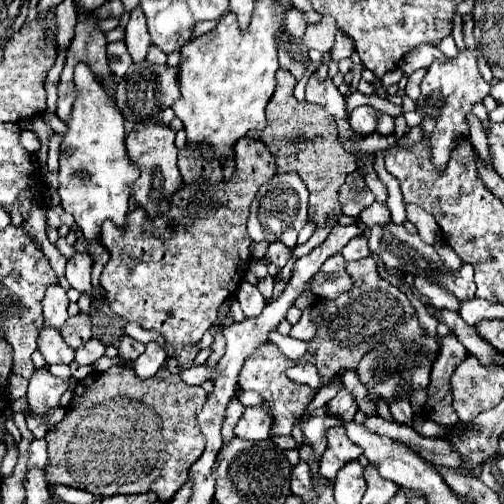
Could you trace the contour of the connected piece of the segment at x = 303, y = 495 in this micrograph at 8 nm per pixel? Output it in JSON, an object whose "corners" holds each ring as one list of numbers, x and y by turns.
{"corners":[[300,461,294,469,292,469,292,479,290,479,290,489,294,495,298,495,304,503,314,503,316,501,316,489,312,485,312,475,310,475,310,467]]}

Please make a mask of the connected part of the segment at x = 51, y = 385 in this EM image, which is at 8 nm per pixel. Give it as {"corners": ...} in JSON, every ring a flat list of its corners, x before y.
{"corners":[[36,369,28,387,28,415,48,417,50,411,60,407,60,395,68,389,68,381,48,373,48,369]]}

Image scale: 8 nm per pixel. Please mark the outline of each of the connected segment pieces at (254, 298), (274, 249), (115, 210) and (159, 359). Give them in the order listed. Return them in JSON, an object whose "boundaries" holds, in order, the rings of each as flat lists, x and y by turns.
{"boundaries":[[[246,281,238,287,236,299,240,301,240,307,242,307,246,317,258,317,262,313,262,309,266,307,266,299,258,291,258,287,254,287,254,285,246,283]],[[272,243,272,245,268,247,266,255,264,255,266,265,274,263,274,265,278,265,278,267,284,267,288,259,290,259,290,249,288,249,288,247,282,247,282,243]],[[78,63,74,71,74,83,78,99,72,107,72,119,68,121,68,133,60,145,60,199,62,209,70,213,76,225,82,229,88,243,98,243,102,223,112,221,118,227,126,225,128,215,128,185,138,179,138,167,128,161,124,147,124,117,120,115,114,99,108,97,100,81,94,77,88,65]],[[148,343,146,351,132,363,132,371,136,377,140,379,150,379,156,375,156,371,162,367,166,359,166,353,162,347,158,347,156,343]]]}

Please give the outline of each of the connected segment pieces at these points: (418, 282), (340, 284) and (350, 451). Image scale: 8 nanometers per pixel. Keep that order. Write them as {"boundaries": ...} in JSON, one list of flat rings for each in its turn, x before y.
{"boundaries":[[[414,277,414,289,428,299,428,303,436,309,450,309,460,311,460,301,454,297,454,293,440,287,436,281,430,281,426,277]],[[342,255,330,257,312,279,312,293,320,299,334,301,338,295,350,291,354,281,346,273,346,261]],[[342,427,328,429,326,439,328,439,328,447,320,459,320,475,328,481,334,481,338,471,346,463,358,459,362,455,362,451,348,439,348,435]]]}

